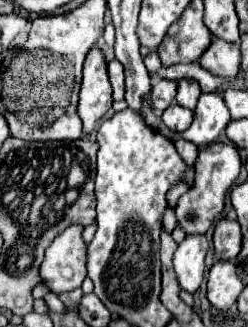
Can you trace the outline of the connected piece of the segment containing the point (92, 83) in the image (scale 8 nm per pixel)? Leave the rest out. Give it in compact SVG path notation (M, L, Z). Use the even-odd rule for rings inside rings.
M96 44L84 62L84 78L80 88L78 114L84 124L84 132L92 132L104 114L112 108L112 86L108 80L108 66L104 52Z

